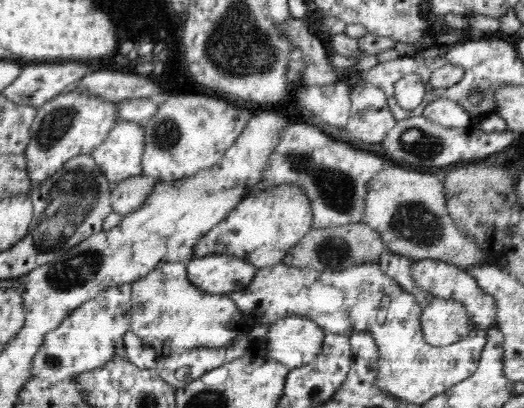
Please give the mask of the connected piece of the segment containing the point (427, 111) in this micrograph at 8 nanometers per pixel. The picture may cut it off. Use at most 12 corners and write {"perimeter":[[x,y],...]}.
{"perimeter":[[449,98],[424,105],[427,120],[447,128],[477,121]]}

